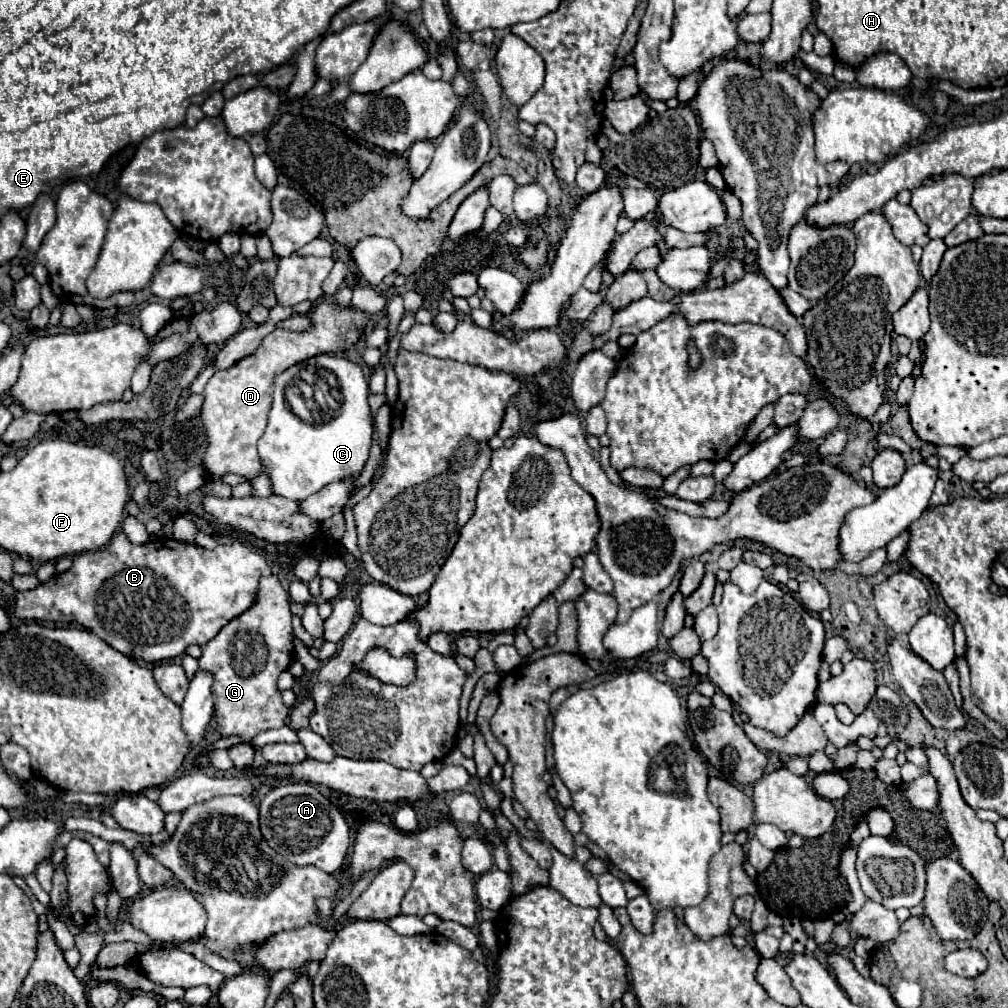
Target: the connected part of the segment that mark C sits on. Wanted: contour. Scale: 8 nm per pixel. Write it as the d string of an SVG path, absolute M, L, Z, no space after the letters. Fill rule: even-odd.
M321 354L311 358L311 362L303 362L287 368L275 378L275 392L273 392L269 422L267 422L265 434L257 442L261 466L265 468L271 480L273 494L289 500L305 500L307 496L319 492L327 484L333 484L339 480L351 480L361 474L373 444L373 414L371 414L367 396L369 396L369 384L365 380L363 368L357 362L351 362L341 356ZM305 364L315 366L319 374L331 372L337 378L337 394L331 396L333 400L331 400L329 422L307 424L291 412L285 400L285 394L283 394L285 388L305 368Z

